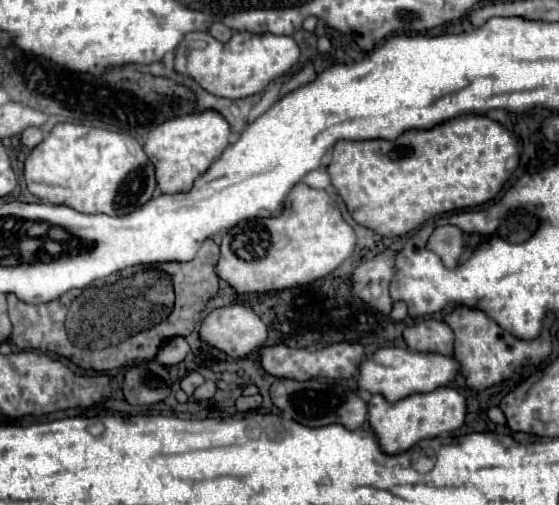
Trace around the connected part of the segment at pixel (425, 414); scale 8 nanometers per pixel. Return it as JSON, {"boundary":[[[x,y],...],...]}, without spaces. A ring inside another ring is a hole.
{"boundary":[[[436,388],[426,394],[406,396],[398,402],[388,402],[382,394],[374,394],[368,402],[368,412],[370,426],[374,428],[382,450],[388,454],[400,454],[424,438],[436,438],[460,428],[466,418],[466,398],[454,388]]]}

